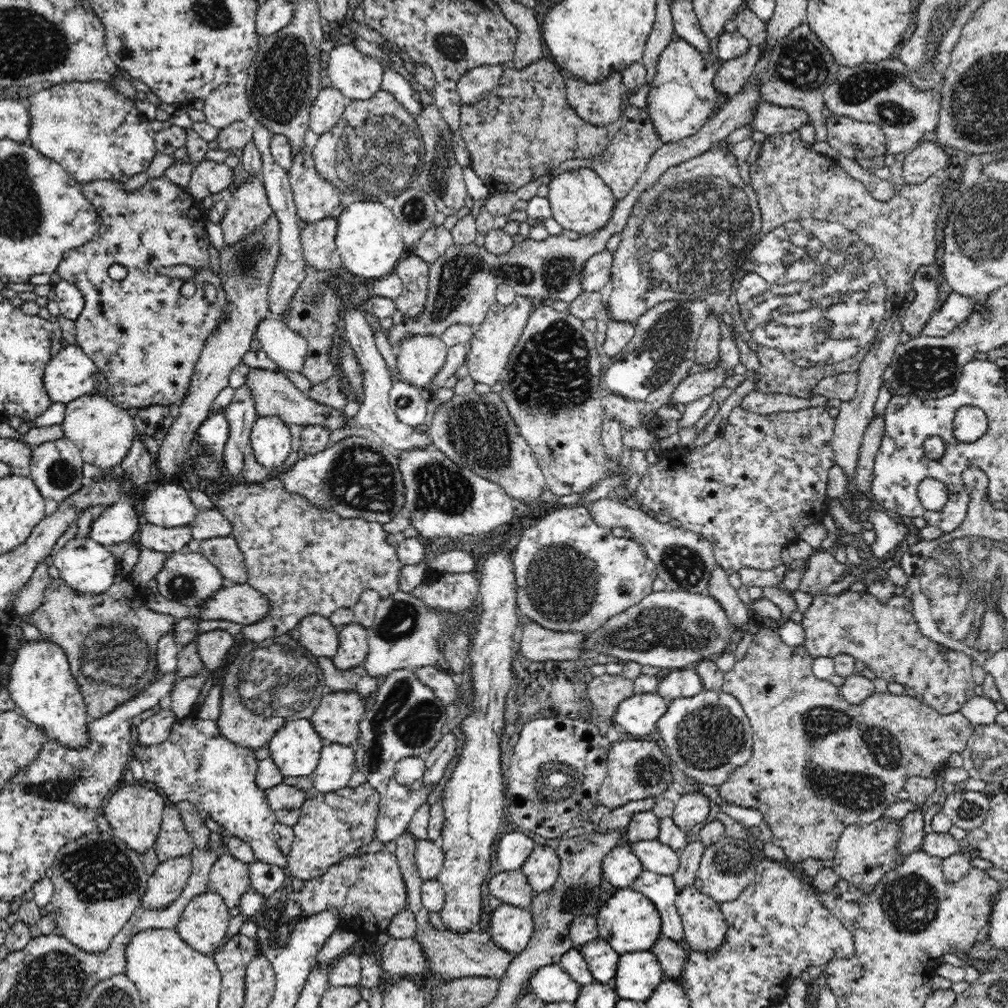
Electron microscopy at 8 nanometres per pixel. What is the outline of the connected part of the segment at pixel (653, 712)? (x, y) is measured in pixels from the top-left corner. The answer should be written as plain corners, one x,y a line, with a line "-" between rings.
658,693
635,694
620,704
618,712
609,721
636,737
652,734
669,704

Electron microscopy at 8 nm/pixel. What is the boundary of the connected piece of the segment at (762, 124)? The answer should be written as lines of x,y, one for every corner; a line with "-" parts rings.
762,101
757,104
753,117
745,126
766,136
774,136
792,132
810,122
808,114
801,108
774,106
768,101

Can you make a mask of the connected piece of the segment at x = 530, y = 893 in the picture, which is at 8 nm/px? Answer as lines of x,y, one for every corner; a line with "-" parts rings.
502,871
489,881
490,894
502,899
503,903
530,908
536,894
524,871

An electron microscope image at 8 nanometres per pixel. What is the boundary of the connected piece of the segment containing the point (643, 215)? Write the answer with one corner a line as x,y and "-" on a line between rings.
723,141
706,154
670,168
656,187
641,197
622,235
610,270
614,290
605,312
609,320
635,324
642,314
658,303
702,299
707,294
717,295
728,288
733,289
742,264
762,237
761,213
752,188
745,186
739,177
732,150
728,153

